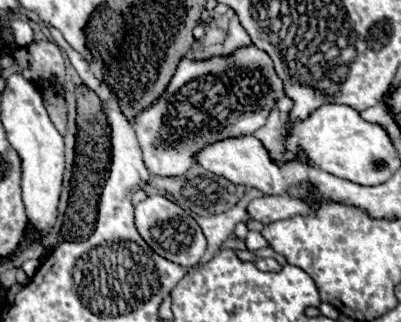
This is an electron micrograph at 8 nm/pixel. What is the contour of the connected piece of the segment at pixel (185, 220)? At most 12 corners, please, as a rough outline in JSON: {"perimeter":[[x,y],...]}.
{"perimeter":[[162,195],[136,205],[136,229],[158,255],[186,269],[206,237]]}

